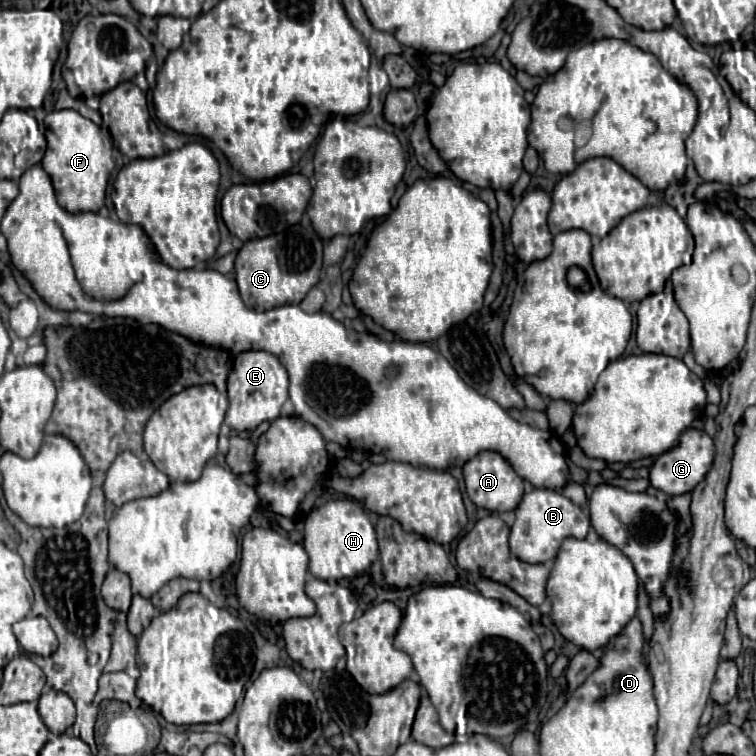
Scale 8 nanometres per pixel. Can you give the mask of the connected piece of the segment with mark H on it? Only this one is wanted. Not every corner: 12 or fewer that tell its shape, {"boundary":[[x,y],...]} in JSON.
{"boundary":[[352,499],[304,523],[310,573],[356,577],[378,559],[376,531]]}

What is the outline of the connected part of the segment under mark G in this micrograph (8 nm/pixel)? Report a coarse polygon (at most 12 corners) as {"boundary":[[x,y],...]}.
{"boundary":[[686,429],[650,469],[666,495],[690,493],[712,467],[714,439]]}

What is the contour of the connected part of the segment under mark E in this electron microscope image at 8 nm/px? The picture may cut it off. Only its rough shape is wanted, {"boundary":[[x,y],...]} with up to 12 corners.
{"boundary":[[246,351],[228,375],[226,423],[252,431],[280,415],[288,373]]}

